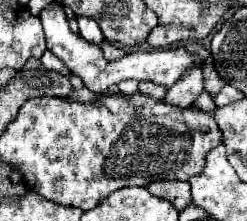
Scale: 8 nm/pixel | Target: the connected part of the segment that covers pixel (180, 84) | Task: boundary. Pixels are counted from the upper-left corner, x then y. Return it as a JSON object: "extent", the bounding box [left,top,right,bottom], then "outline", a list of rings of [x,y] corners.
{"extent":[166,66,204,107],"outline":[[[198,66],[190,67],[184,71],[184,75],[168,89],[166,103],[190,107],[196,101],[196,95],[204,91],[202,69]]]}

